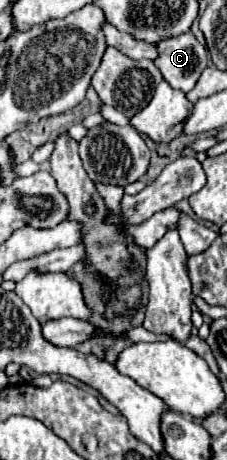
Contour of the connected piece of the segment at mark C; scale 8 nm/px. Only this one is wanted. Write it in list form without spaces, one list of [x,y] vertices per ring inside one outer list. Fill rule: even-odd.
[[[191,32],[161,40],[157,52],[159,56],[153,62],[163,80],[181,92],[189,92],[207,66],[207,50]]]

